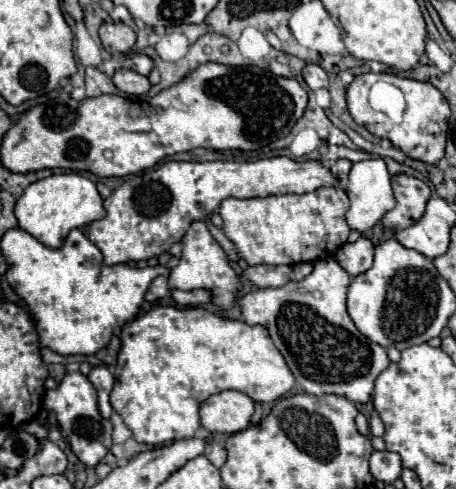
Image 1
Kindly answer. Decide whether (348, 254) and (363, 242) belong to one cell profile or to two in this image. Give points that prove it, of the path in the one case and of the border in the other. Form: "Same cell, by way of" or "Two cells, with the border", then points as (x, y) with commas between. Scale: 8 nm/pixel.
Same cell, by way of (357, 251)

